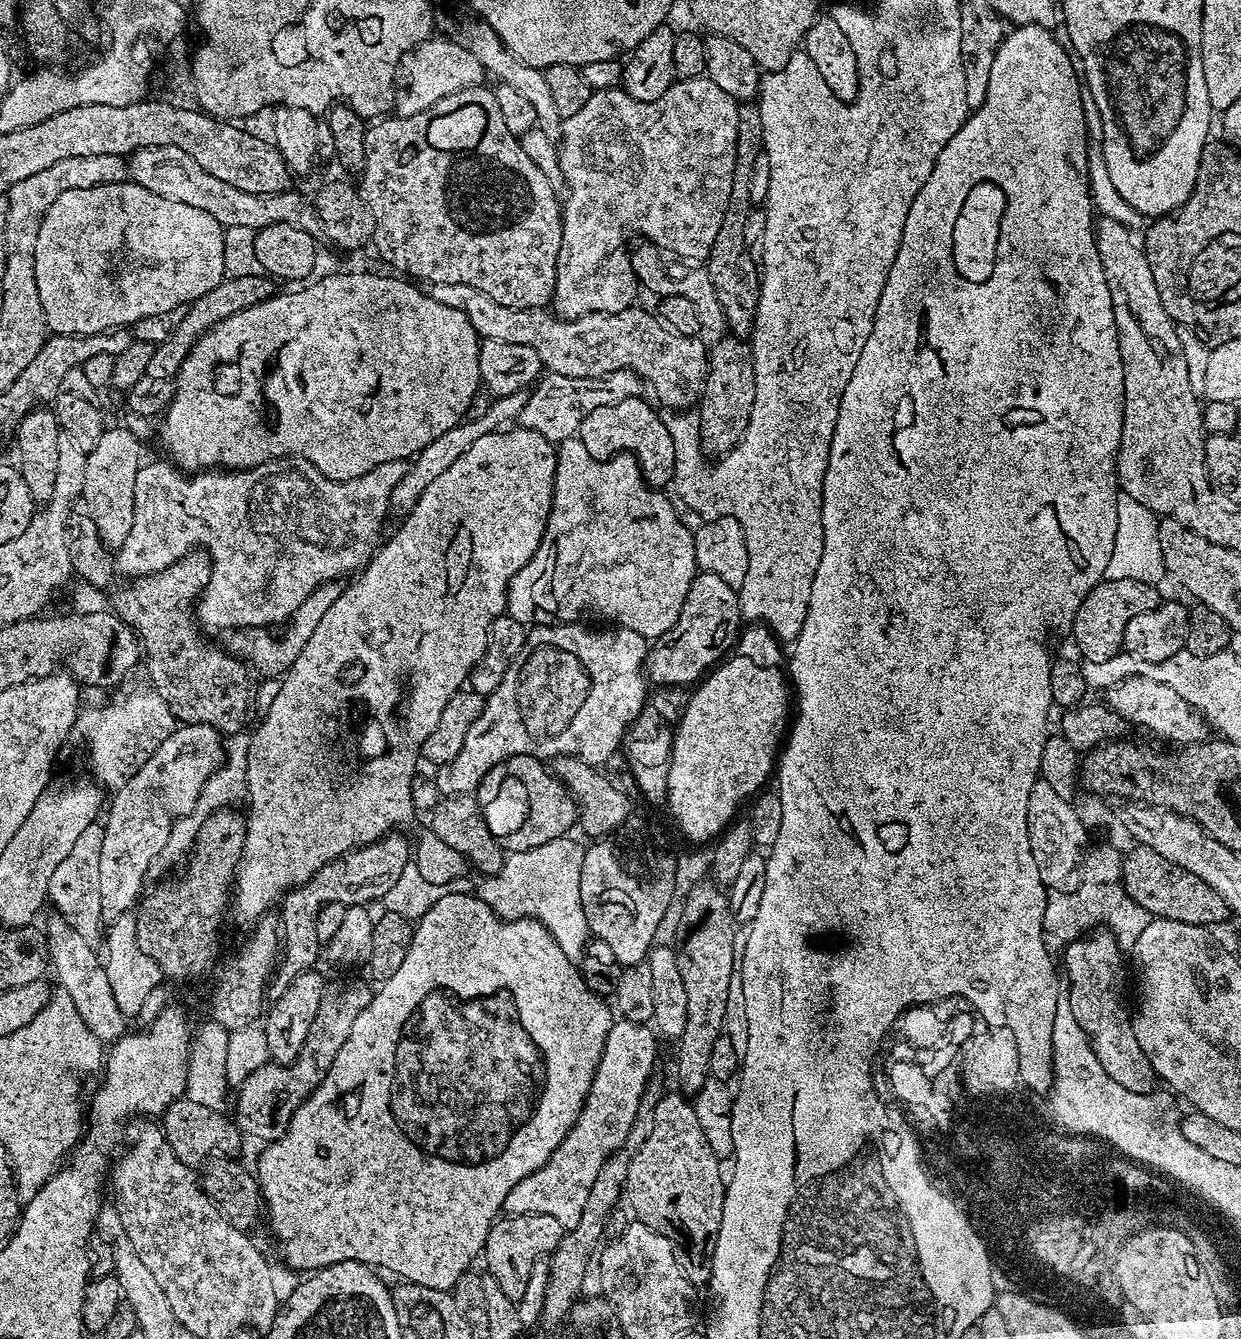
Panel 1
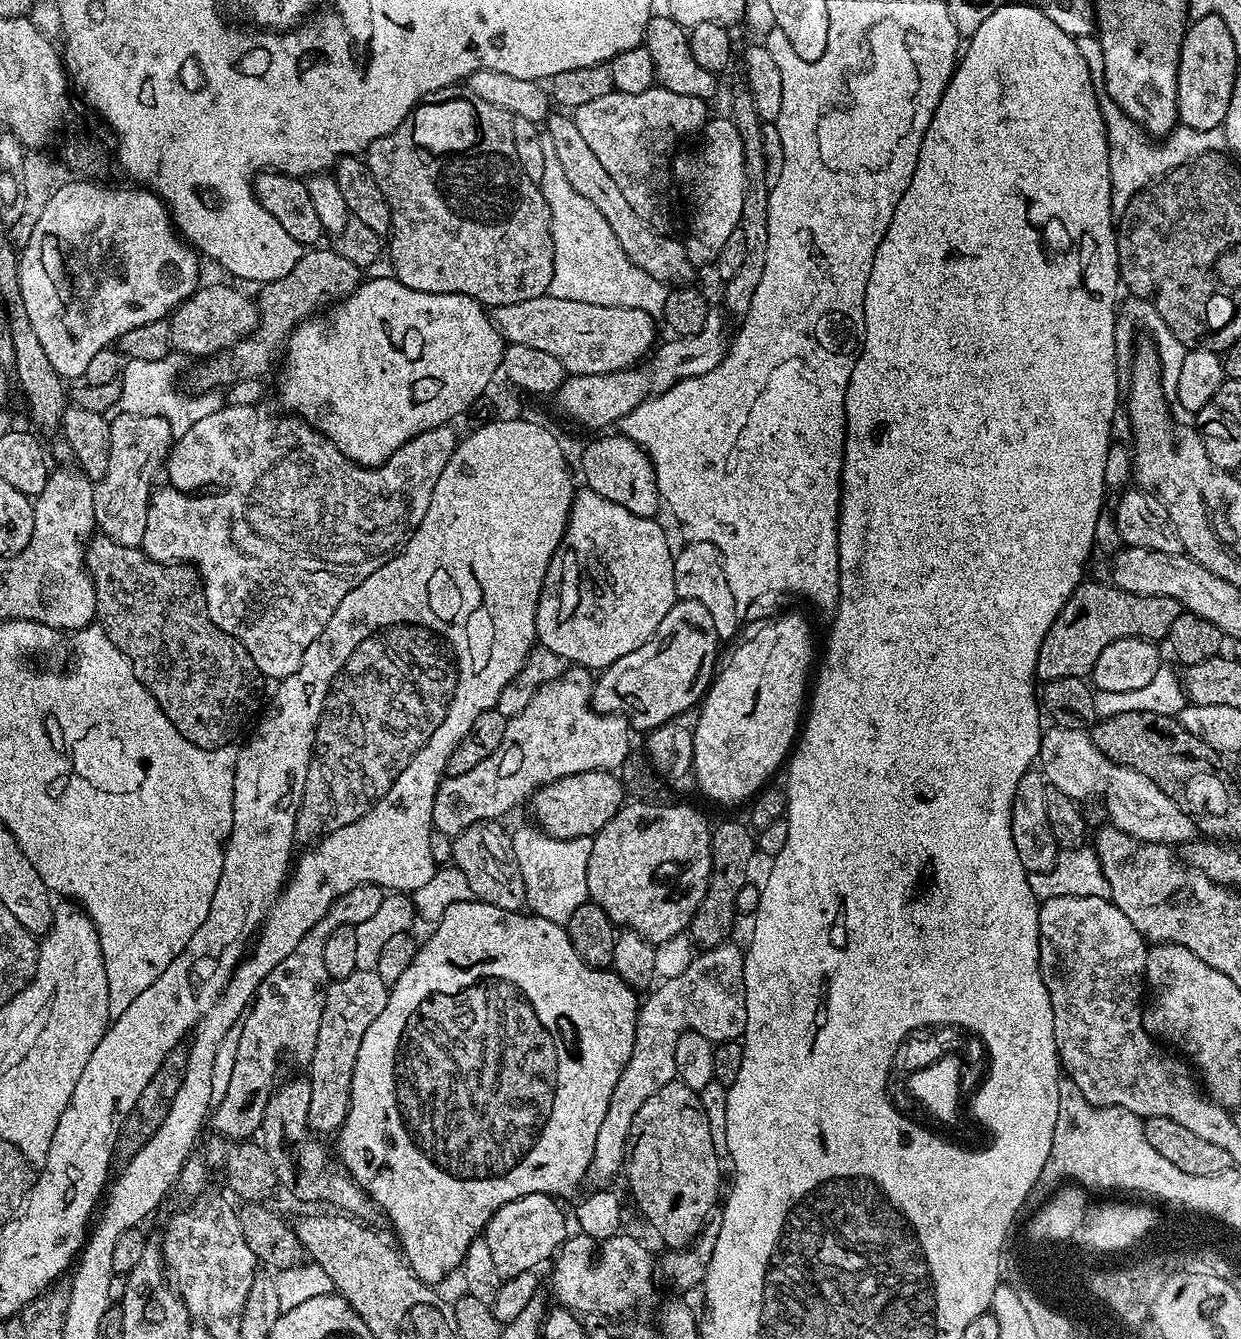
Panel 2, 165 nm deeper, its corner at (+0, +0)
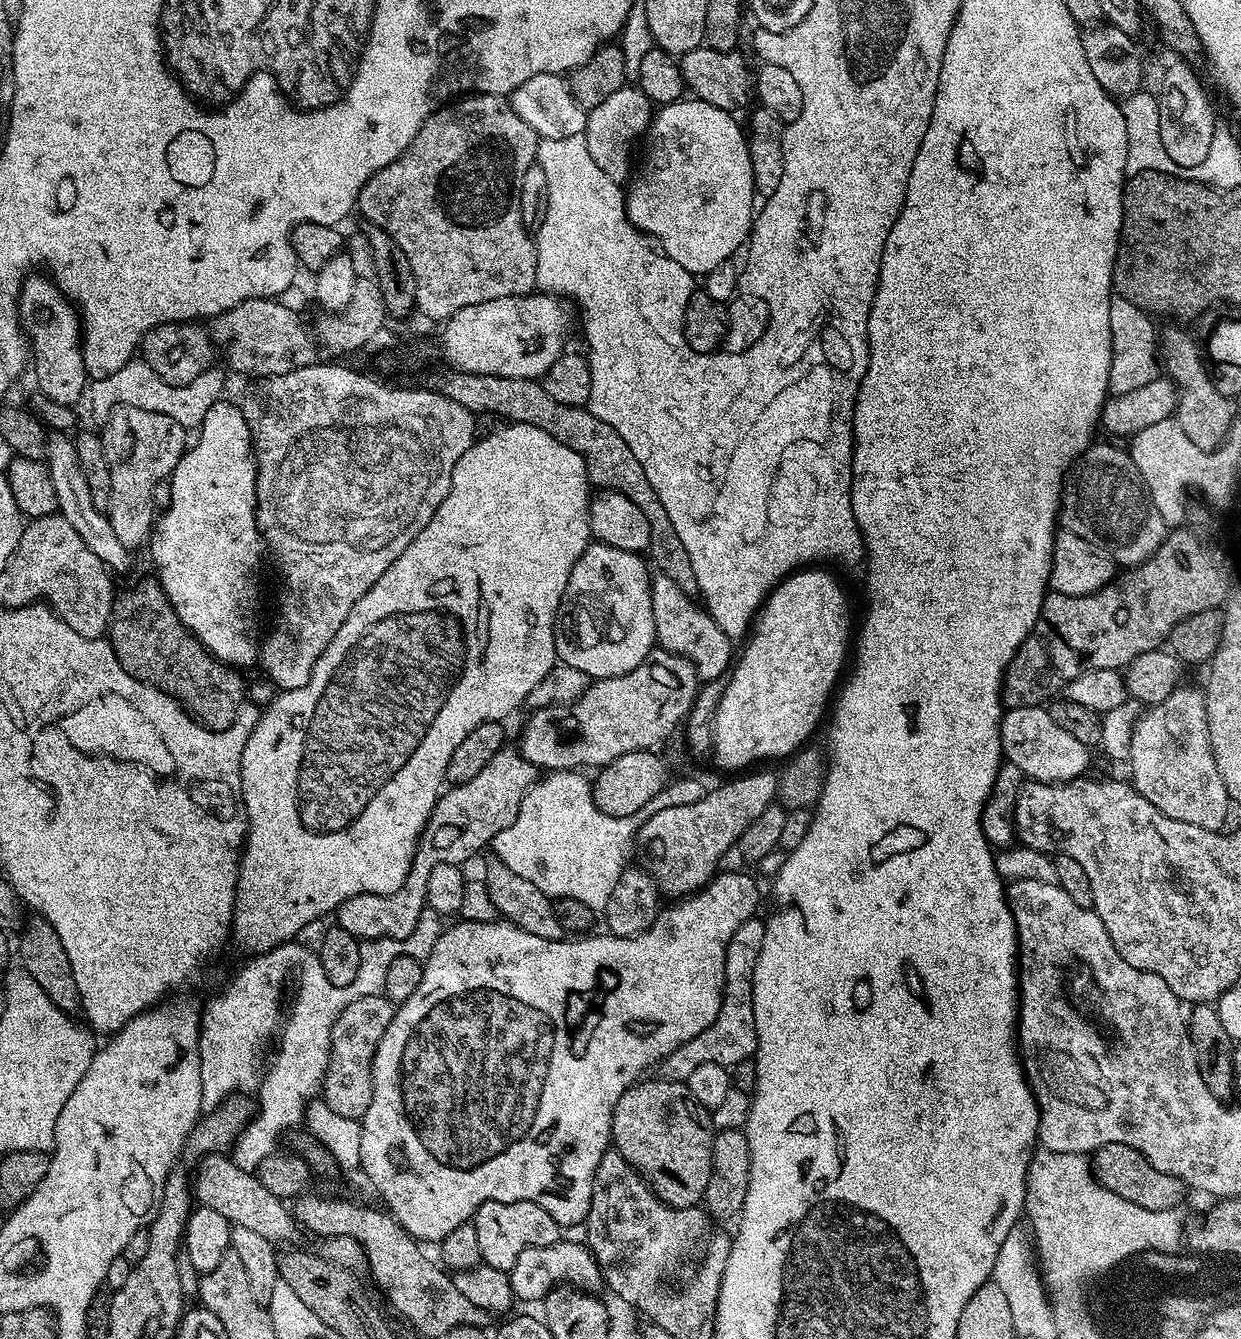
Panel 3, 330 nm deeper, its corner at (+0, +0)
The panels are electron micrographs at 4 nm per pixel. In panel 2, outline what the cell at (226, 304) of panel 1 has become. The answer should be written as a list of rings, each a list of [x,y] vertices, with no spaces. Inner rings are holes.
[[[316,246],[305,251],[298,266],[294,266],[294,270],[286,274],[286,278],[278,278],[259,289],[260,322],[256,329],[238,341],[229,351],[217,352],[215,356],[197,363],[200,364],[196,368],[196,384],[200,387],[197,389],[224,390],[227,389],[227,384],[266,375],[271,370],[272,363],[275,360],[277,363],[278,357],[287,345],[288,336],[298,324],[310,316],[317,315],[325,306],[343,300],[358,287],[362,282],[362,269],[350,262],[350,258],[342,258],[342,254],[336,251],[335,247],[324,247]]]

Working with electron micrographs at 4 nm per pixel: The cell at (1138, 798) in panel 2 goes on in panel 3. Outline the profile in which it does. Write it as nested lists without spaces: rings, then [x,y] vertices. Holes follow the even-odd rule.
[[[1037,706],[1035,708],[1009,708],[1003,713],[1000,722],[1000,745],[1004,751],[1003,759],[1007,763],[1018,766],[1018,770],[1024,772],[1029,781],[1037,780],[1043,784],[1066,784],[1069,780],[1083,777],[1088,768],[1089,745],[1078,742],[1074,734],[1062,730],[1058,722],[1050,718],[1047,707]]]

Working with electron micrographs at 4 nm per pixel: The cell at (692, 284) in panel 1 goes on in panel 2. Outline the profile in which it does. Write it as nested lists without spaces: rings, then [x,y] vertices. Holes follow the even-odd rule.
[[[568,114],[560,115],[564,116],[549,115],[546,121],[546,136],[552,142],[554,152],[558,154],[558,162],[562,162],[562,170],[565,171],[570,186],[574,186],[578,194],[582,194],[601,211],[602,218],[606,218],[610,230],[614,230],[614,238],[618,238],[618,246],[626,250],[626,254],[636,266],[669,286],[691,285],[694,265],[683,243],[672,236],[655,232],[652,229],[655,227],[649,221],[634,214],[634,206],[628,200],[628,193],[620,189],[618,182],[614,182],[610,174],[606,174],[606,169],[602,167],[602,162],[598,162],[594,150],[590,150],[590,145],[582,139],[575,119]]]

